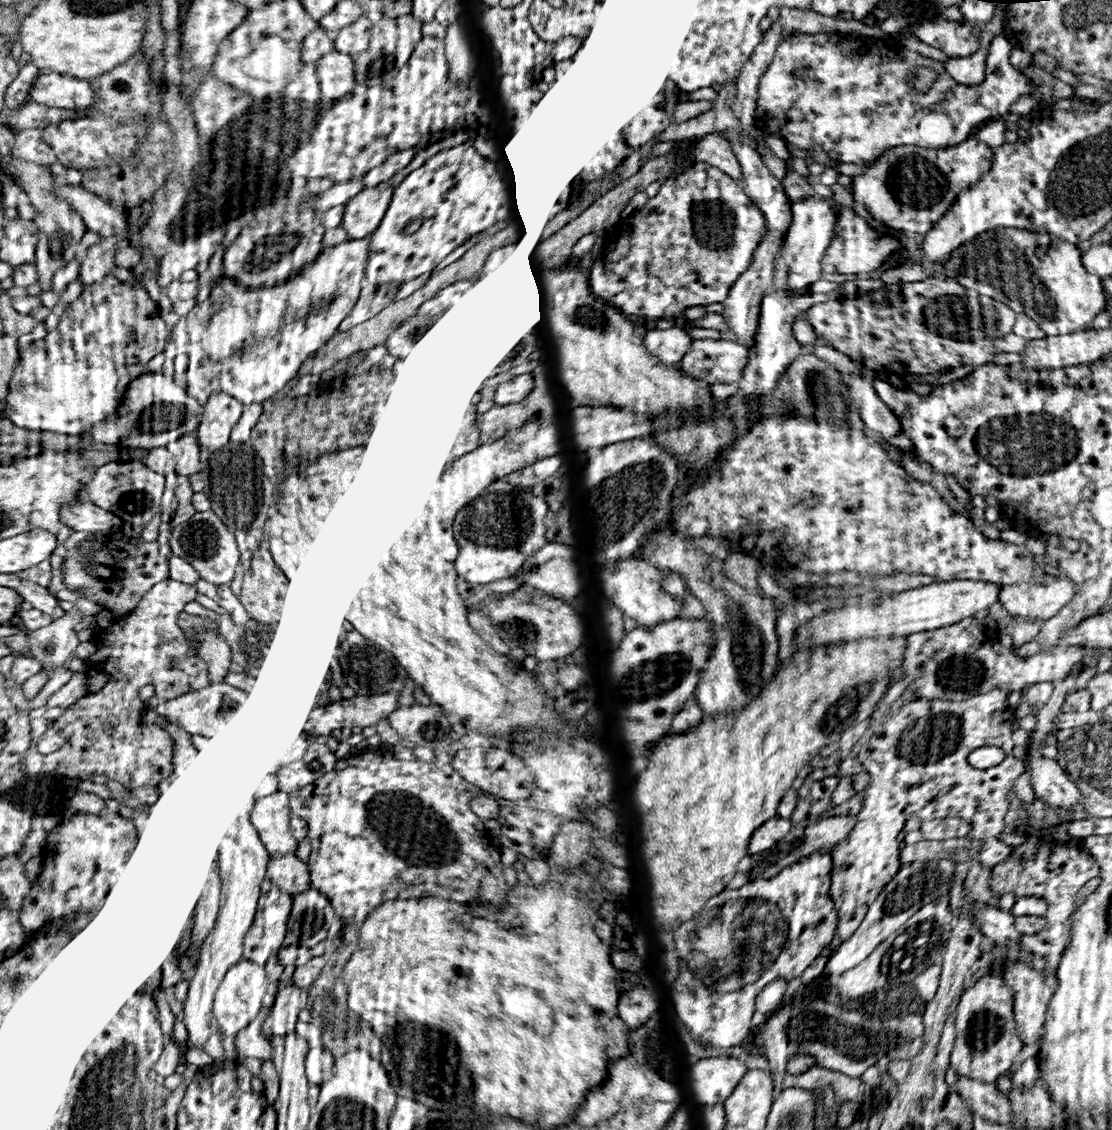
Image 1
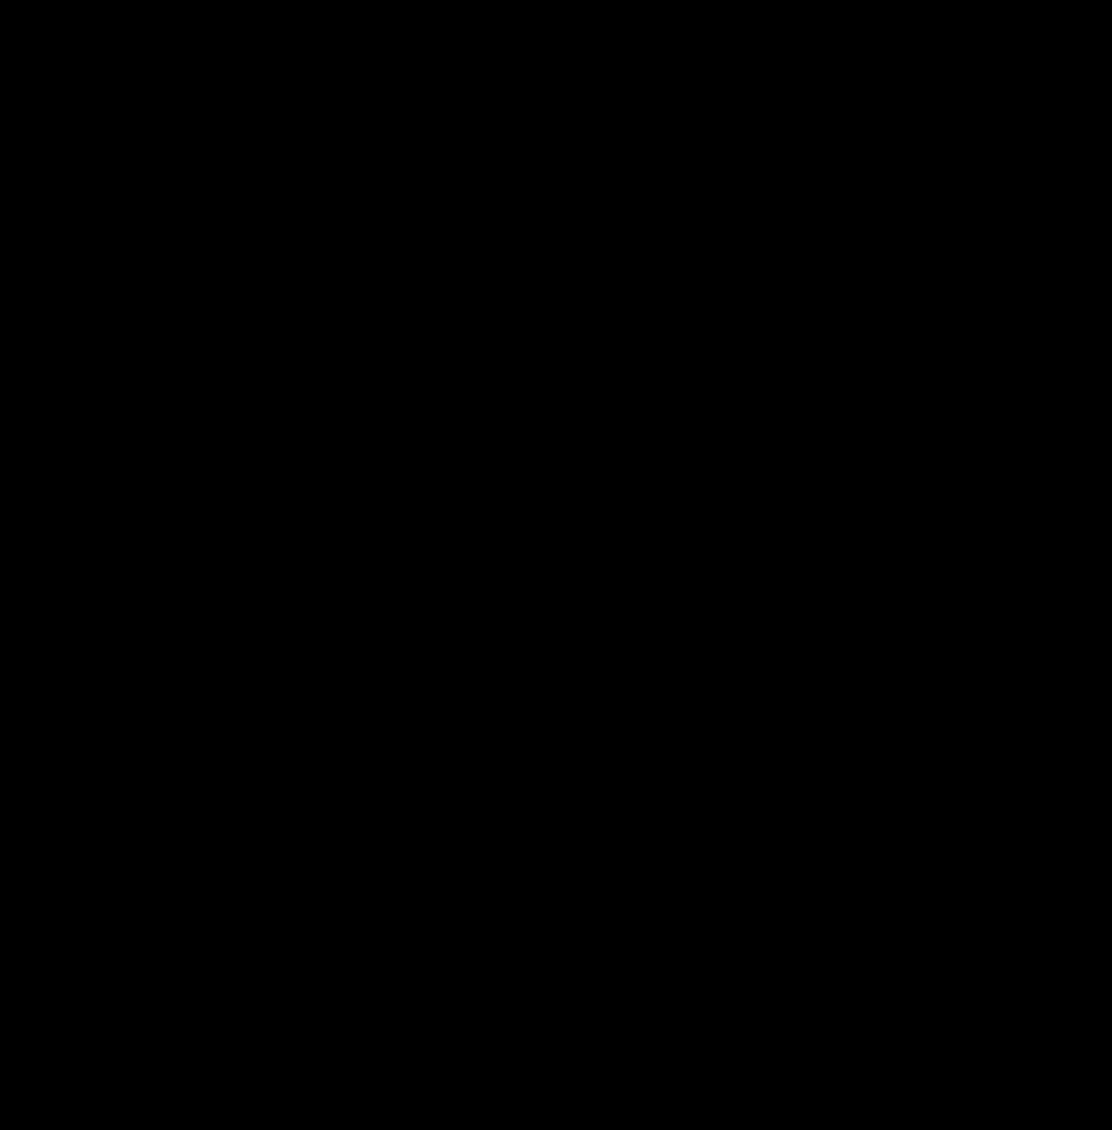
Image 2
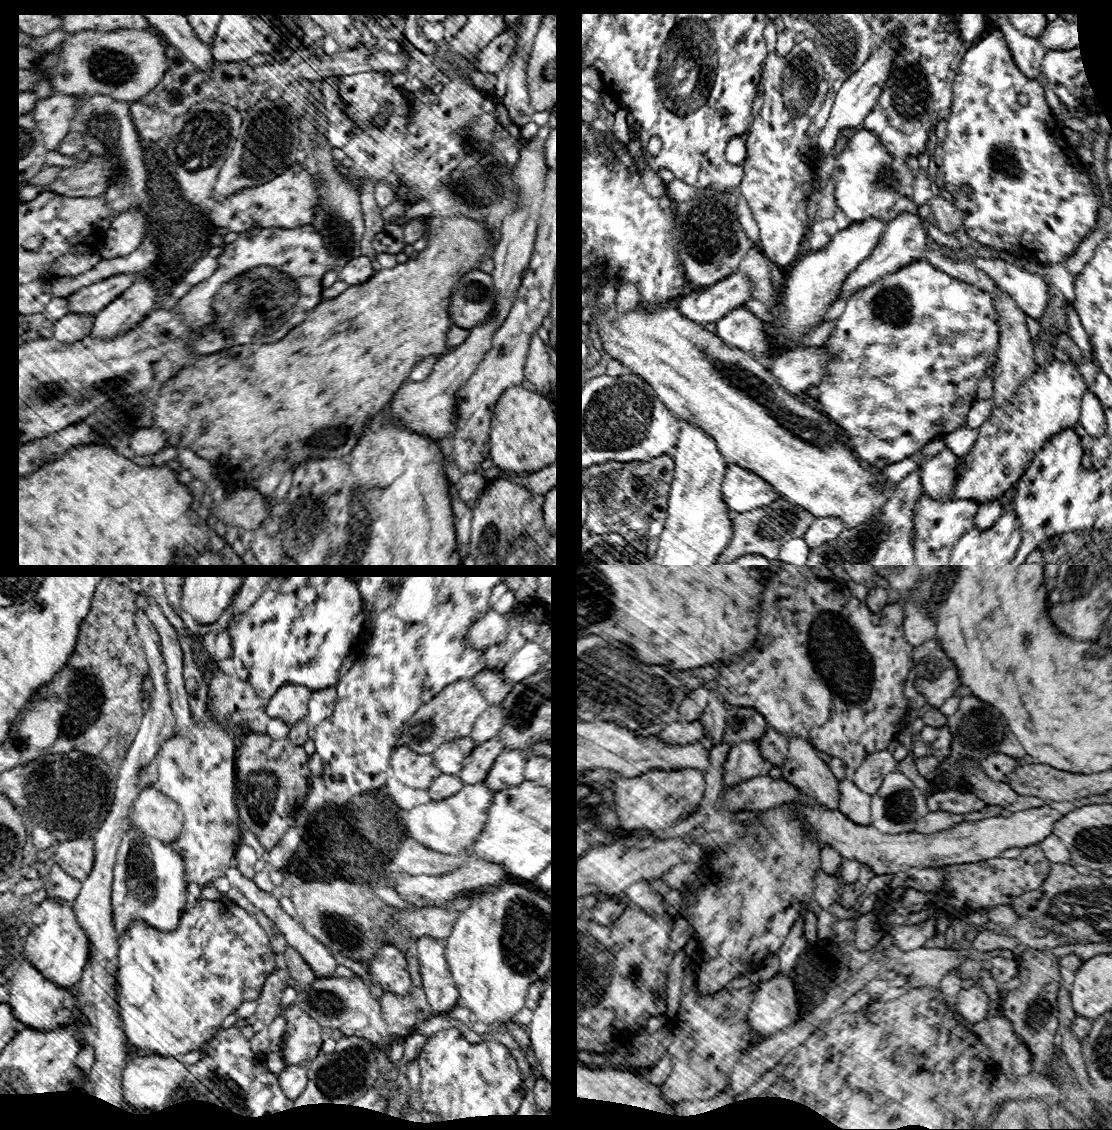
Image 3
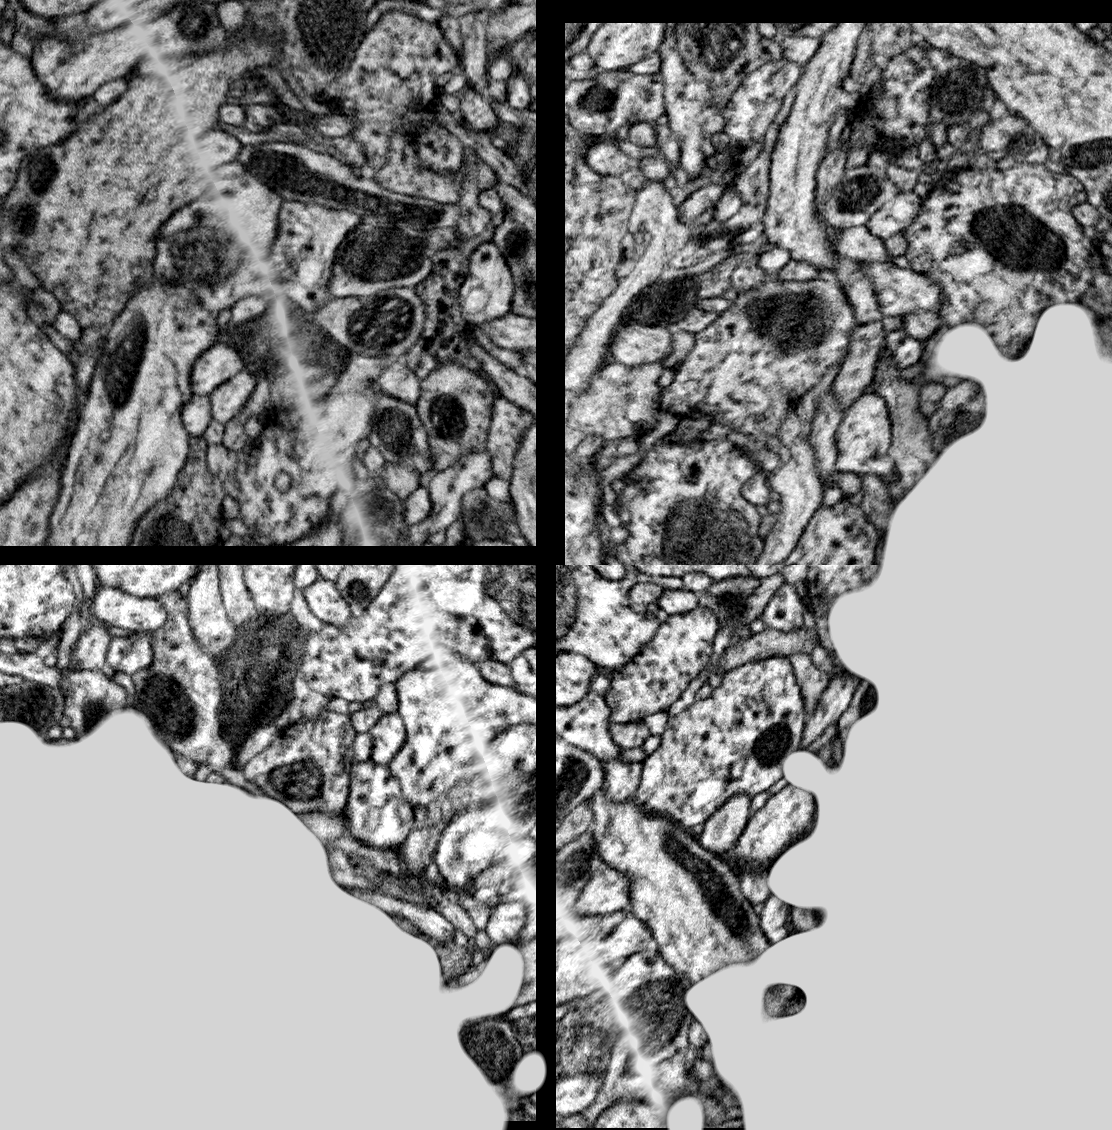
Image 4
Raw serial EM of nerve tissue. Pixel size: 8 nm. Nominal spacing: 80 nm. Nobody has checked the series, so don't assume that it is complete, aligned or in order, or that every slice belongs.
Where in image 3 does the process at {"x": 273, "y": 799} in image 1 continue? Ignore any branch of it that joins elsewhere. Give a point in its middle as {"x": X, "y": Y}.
{"x": 803, "y": 767}

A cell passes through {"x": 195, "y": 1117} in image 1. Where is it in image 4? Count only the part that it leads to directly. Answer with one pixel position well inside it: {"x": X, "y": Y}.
{"x": 835, "y": 558}

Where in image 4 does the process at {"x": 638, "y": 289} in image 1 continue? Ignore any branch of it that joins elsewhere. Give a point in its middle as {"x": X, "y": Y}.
{"x": 747, "y": 735}

